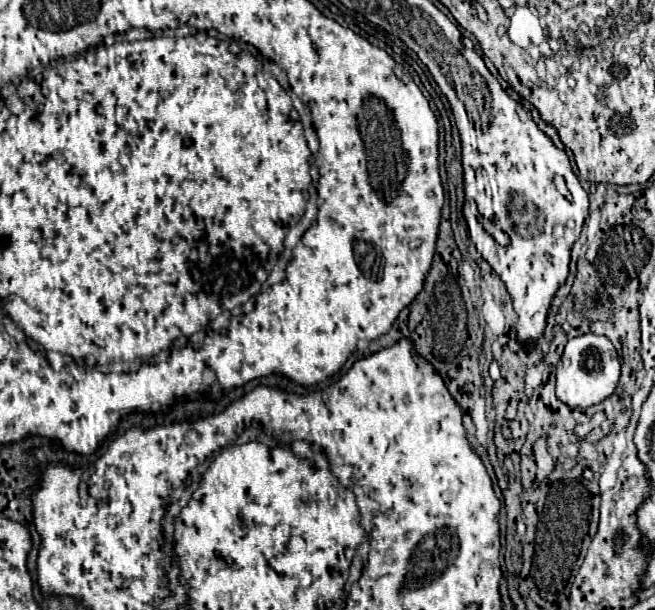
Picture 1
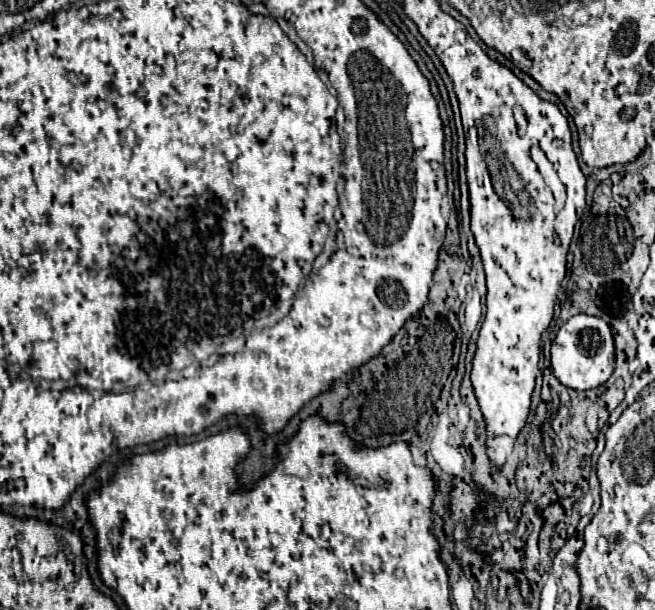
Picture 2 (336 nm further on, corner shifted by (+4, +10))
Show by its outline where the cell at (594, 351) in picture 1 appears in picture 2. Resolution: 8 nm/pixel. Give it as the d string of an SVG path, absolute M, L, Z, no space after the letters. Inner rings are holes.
M572 316L552 342L552 370L556 378L572 390L590 390L606 384L614 370L614 340L610 326L598 316Z

